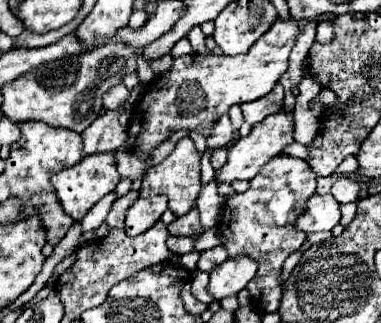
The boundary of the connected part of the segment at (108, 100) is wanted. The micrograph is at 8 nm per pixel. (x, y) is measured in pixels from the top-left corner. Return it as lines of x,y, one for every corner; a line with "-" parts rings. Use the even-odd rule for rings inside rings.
125,84
111,88
111,90
103,96
103,108
105,108
105,110
117,110
117,108
127,100
127,94
129,94
129,90
125,88

